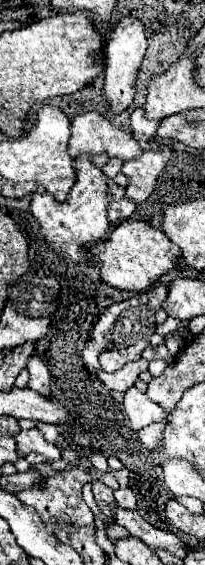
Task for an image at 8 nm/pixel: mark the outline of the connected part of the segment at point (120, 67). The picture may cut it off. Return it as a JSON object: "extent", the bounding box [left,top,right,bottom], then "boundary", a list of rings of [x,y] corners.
{"extent":[104,18,146,116],"boundary":[[[124,18],[112,32],[106,44],[106,74],[104,74],[104,94],[108,100],[108,112],[118,116],[128,110],[136,96],[136,80],[140,62],[146,52],[146,32],[138,20]]]}

